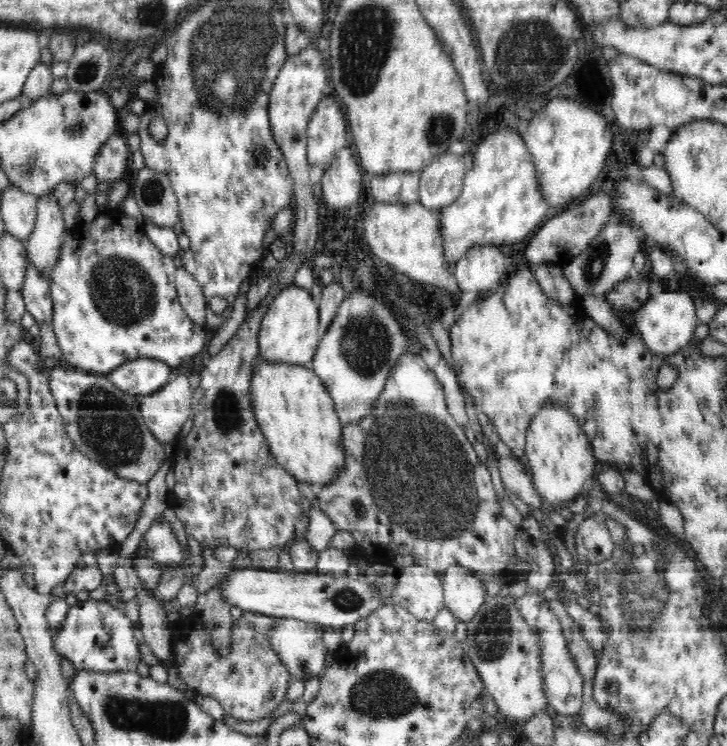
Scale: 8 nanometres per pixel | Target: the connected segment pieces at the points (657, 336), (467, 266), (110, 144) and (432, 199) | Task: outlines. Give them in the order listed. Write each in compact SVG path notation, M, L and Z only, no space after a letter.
M660 292L651 296L635 313L634 330L642 335L642 342L654 353L669 358L677 353L693 339L694 330L698 326L698 316L694 305L695 292Z
M470 247L453 266L458 291L473 292L477 298L493 293L502 276L507 276L512 264L504 258L500 247Z
M118 134L110 135L94 159L93 172L98 182L115 183L116 179L124 178L124 172L129 170L131 153L124 138Z
M451 151L435 156L421 170L419 178L419 201L426 207L440 211L460 196L467 170L463 155Z

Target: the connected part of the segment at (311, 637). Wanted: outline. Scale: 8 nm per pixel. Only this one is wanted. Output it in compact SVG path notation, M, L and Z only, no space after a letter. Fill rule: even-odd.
M277 618L273 628L268 633L272 651L278 653L282 663L286 664L290 676L294 680L304 680L307 683L313 676L320 675L325 669L327 649L322 643L323 627L320 624L308 623L294 618Z

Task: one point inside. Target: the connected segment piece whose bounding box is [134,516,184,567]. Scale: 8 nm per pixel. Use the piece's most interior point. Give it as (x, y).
(159, 543)

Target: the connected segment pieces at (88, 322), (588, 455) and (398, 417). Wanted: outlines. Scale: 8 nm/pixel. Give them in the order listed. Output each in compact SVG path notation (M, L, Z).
M122 210L98 212L91 222L80 221L73 229L66 232L64 244L62 244L57 261L47 274L53 302L51 325L57 338L57 344L62 350L62 358L66 367L80 369L84 372L90 372L96 375L106 375L110 371L113 371L114 368L118 368L118 366L129 360L158 359L164 361L166 365L175 370L182 365L182 362L189 361L192 356L198 354L202 348L204 348L204 345L206 346L206 344L208 344L210 333L206 330L205 326L195 323L185 313L185 310L180 304L175 285L175 270L177 267L174 265L174 261L172 261L173 257L165 255L149 238L148 226L139 224L132 217L124 214Z
M548 400L531 420L526 437L521 461L543 501L562 506L584 494L584 482L597 475L599 465L576 416Z
M434 396L432 398L428 398L428 400L410 400L408 404L384 404L384 402L380 402L378 404L377 402L374 403L374 410L370 412L368 416L365 416L364 418L361 418L358 422L354 422L352 424L346 425L346 427L342 430L342 441L344 446L344 455L346 455L346 468L338 474L338 478L334 480L334 482L330 482L328 485L324 485L323 487L320 487L318 492L320 493L319 501L320 501L320 509L330 517L331 521L333 522L335 526L336 532L350 532L354 539L355 539L355 545L363 548L367 553L371 551L377 551L382 554L385 554L388 550L392 550L394 554L410 554L410 556L414 557L414 563L421 564L422 566L428 566L434 573L436 573L439 576L442 576L450 566L462 566L463 568L468 568L469 570L473 571L473 574L475 576L478 576L478 579L483 582L483 584L487 585L488 582L491 580L501 580L504 584L507 584L509 582L513 582L516 580L516 578L519 578L520 576L524 577L525 575L522 575L520 572L516 572L514 568L514 561L515 561L515 544L514 544L514 538L516 538L516 533L518 532L517 526L508 521L504 515L502 515L502 511L500 511L500 505L498 505L498 496L494 490L494 486L492 485L491 480L491 474L486 468L485 464L480 462L480 458L476 455L476 452L474 451L473 444L471 444L468 441L468 438L466 437L466 434L462 427L459 427L458 424L454 422L454 419L451 418L450 411L447 410L447 402L446 399L444 399L444 408L440 406L440 410L436 410L436 400L434 400Z

